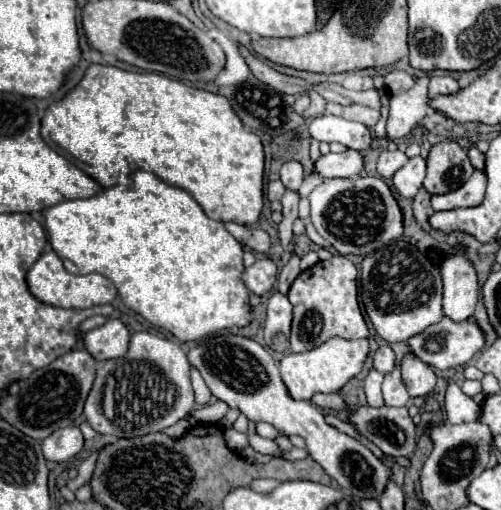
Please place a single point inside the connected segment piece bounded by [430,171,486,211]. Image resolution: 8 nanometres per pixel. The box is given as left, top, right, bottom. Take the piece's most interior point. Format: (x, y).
(471, 193)

